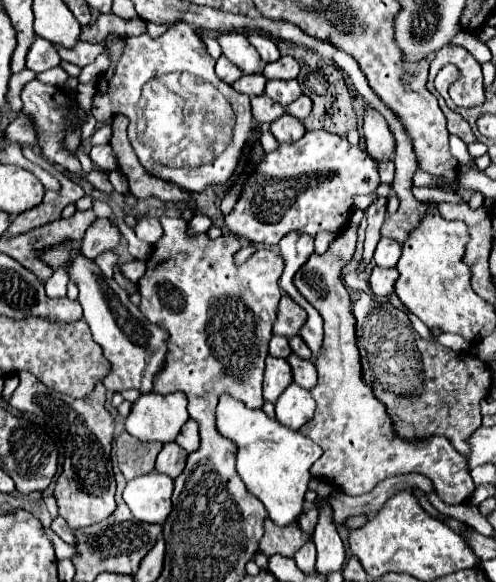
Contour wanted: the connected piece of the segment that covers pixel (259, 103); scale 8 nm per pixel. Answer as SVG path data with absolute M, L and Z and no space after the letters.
M260 95L260 97L252 97L252 115L256 119L256 125L260 125L264 129L272 121L276 121L278 117L284 115L284 107L278 105L276 101L272 101L270 97Z

